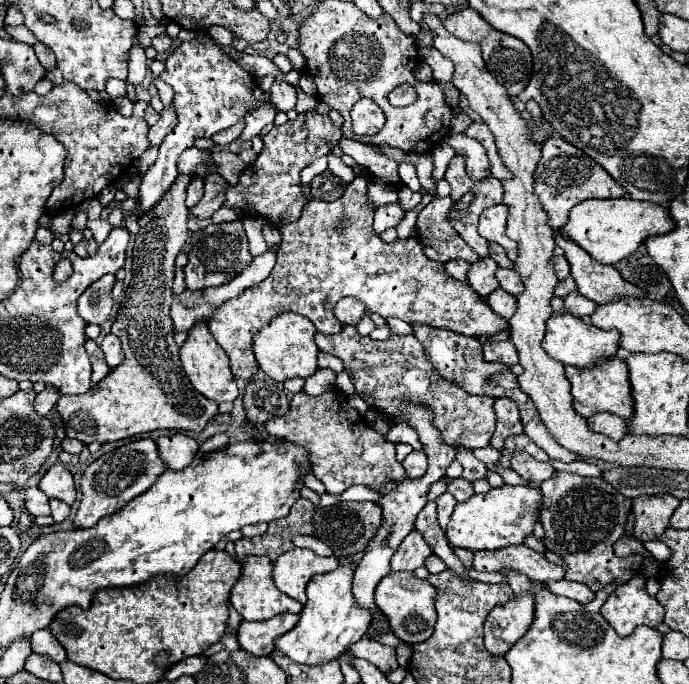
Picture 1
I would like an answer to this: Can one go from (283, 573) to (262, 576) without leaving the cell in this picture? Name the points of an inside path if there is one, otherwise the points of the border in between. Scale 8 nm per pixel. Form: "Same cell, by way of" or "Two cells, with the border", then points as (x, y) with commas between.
Two cells, with the border (273, 563), (272, 578), (276, 588), (303, 605)

